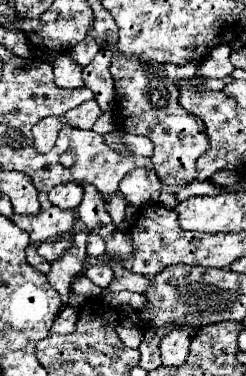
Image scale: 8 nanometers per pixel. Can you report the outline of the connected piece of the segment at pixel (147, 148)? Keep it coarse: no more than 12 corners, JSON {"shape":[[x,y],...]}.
{"shape":[[120,134],[136,154],[152,156],[154,144],[146,136]]}

